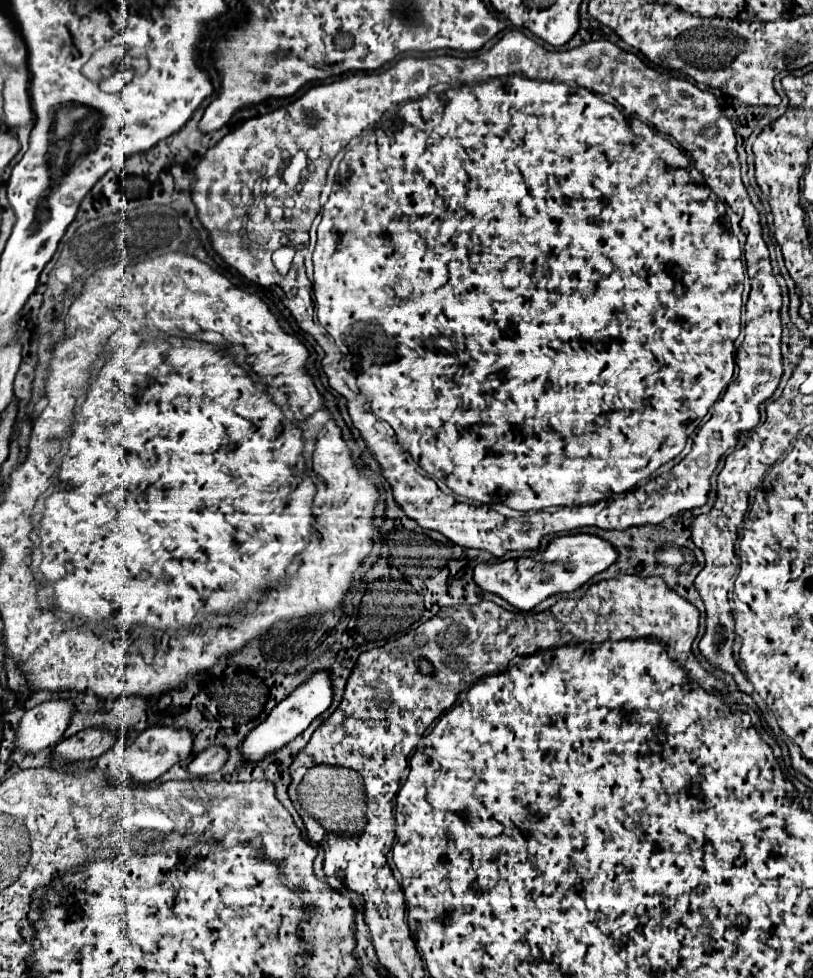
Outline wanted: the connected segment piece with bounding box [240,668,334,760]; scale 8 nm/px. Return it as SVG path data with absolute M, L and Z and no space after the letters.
M322 668L316 670L304 684L300 684L288 698L284 698L272 712L270 716L256 726L248 738L244 738L242 742L242 754L246 760L260 760L266 754L278 750L280 746L286 746L290 740L294 740L298 734L302 734L302 730L306 726L310 726L310 722L314 718L318 718L324 710L328 710L328 706L332 704L332 678L330 678L330 670Z

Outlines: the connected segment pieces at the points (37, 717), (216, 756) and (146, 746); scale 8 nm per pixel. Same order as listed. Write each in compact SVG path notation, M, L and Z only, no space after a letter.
M48 700L34 706L24 714L18 726L16 748L34 754L54 746L62 740L74 710L74 704L68 700Z
M210 746L204 752L200 752L190 764L188 764L188 772L192 776L208 776L218 772L228 760L228 750L224 746Z
M152 726L144 730L128 748L126 748L126 772L132 776L134 782L152 782L164 772L168 772L174 764L186 760L192 754L194 736L188 728L174 728L174 726Z

